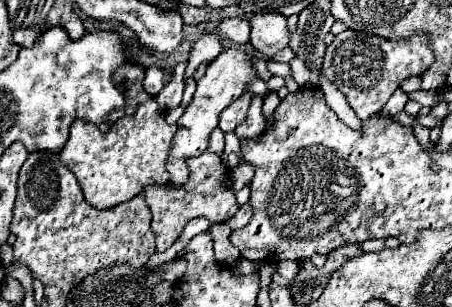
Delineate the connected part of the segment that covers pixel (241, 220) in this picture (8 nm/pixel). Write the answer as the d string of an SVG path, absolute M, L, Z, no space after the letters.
M245 203L245 205L239 207L239 211L237 211L231 219L227 219L227 225L229 225L231 229L241 229L241 227L245 227L245 223L249 223L251 215L253 215L253 213L251 213L251 205Z

